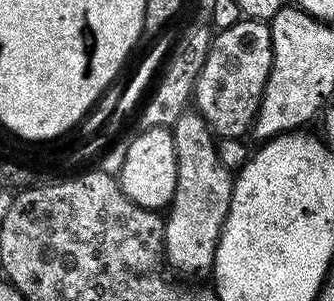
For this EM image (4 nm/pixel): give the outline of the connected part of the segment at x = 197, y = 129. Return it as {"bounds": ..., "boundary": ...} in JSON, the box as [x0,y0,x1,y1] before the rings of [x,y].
{"bounds":[164,109,234,274],"boundary":[[[186,109],[171,128],[177,161],[177,179],[173,200],[164,215],[165,261],[181,274],[212,271],[217,241],[227,220],[233,195],[234,175],[219,158],[212,130],[196,109]]]}

